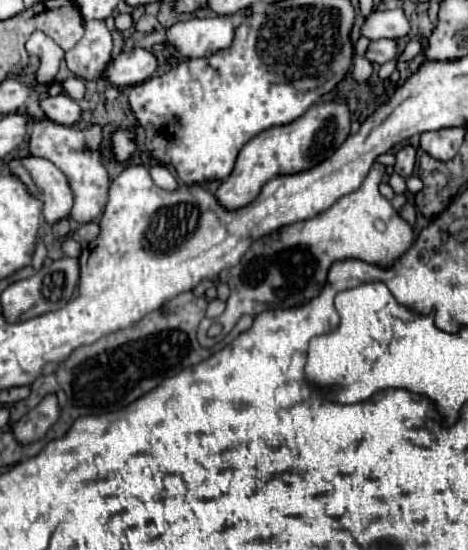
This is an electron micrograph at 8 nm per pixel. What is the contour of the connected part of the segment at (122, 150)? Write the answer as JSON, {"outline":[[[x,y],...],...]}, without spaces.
{"outline":[[[116,132],[114,134],[114,154],[118,160],[128,160],[134,150],[136,150],[136,142],[134,142],[136,134],[134,132]]]}

